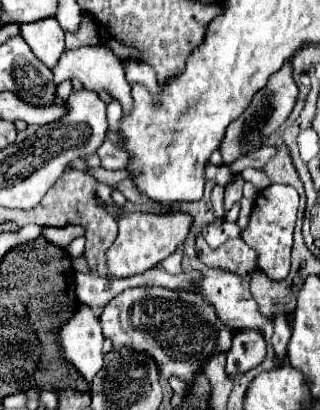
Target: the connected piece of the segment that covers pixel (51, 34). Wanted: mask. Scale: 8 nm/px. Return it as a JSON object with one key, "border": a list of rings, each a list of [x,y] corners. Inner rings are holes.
{"border":[[[55,17],[39,19],[33,23],[21,23],[21,37],[31,47],[35,57],[49,69],[59,61],[63,53],[63,29]]]}

